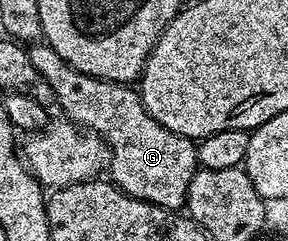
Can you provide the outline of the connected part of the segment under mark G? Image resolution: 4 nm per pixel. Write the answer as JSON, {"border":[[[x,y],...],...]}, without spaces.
{"border":[[[35,42],[27,48],[29,62],[33,62],[36,70],[41,70],[45,82],[53,86],[55,104],[62,115],[71,123],[96,132],[107,144],[109,153],[109,179],[111,183],[138,200],[156,204],[168,210],[179,210],[187,203],[189,182],[193,182],[193,174],[197,171],[197,144],[187,136],[173,134],[173,130],[165,130],[149,110],[145,110],[143,100],[131,84],[118,84],[112,80],[102,80],[96,76],[85,74],[65,62],[57,50],[53,50],[46,42]]]}

